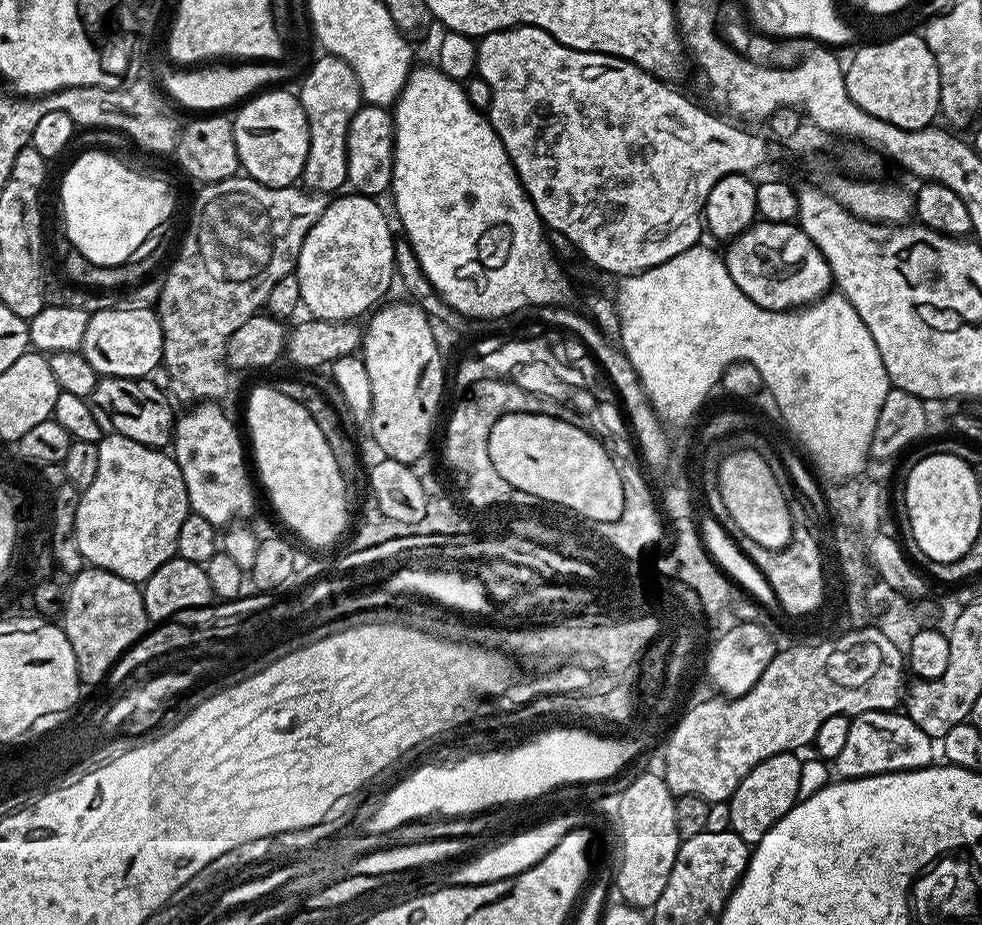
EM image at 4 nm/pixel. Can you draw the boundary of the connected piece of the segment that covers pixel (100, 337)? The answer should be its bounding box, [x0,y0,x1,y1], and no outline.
[82,307,164,378]

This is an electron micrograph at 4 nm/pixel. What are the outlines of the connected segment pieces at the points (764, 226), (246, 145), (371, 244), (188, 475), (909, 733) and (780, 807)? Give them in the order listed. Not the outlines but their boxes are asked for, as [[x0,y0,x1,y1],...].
[[722,219,834,312],[231,90,310,188],[296,194,397,322],[170,402,252,526],[834,711,933,776],[726,752,801,846]]

